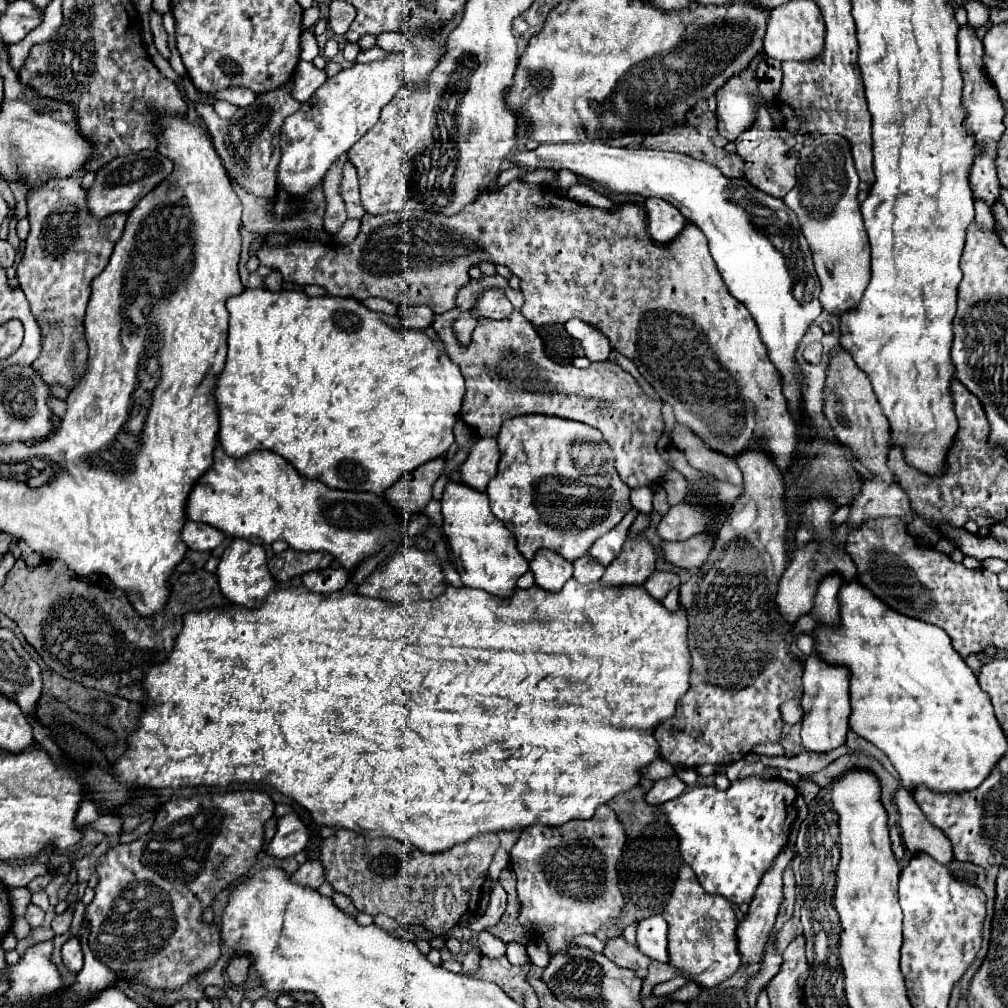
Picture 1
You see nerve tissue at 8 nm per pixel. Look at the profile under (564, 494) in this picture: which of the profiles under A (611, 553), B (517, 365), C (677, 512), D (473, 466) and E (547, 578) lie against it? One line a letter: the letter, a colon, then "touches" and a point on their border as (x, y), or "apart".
A: touches (603, 534)
B: touches (571, 420)
C: apart
D: touches (497, 463)
E: touches (555, 552)

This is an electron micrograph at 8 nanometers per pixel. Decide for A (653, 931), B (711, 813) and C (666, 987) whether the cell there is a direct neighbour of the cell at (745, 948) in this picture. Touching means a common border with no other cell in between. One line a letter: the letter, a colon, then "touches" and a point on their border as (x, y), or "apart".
A: apart
B: touches (757, 887)
C: apart

